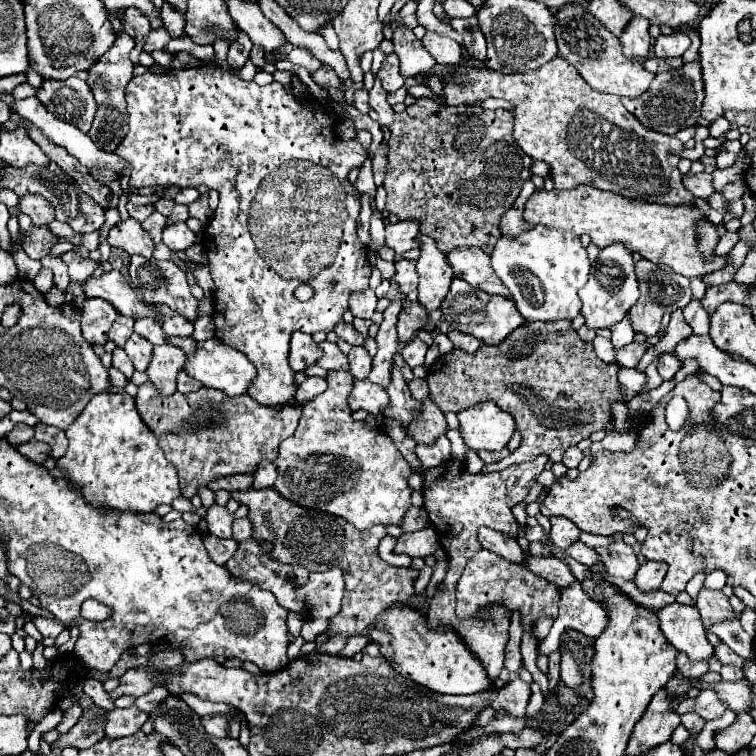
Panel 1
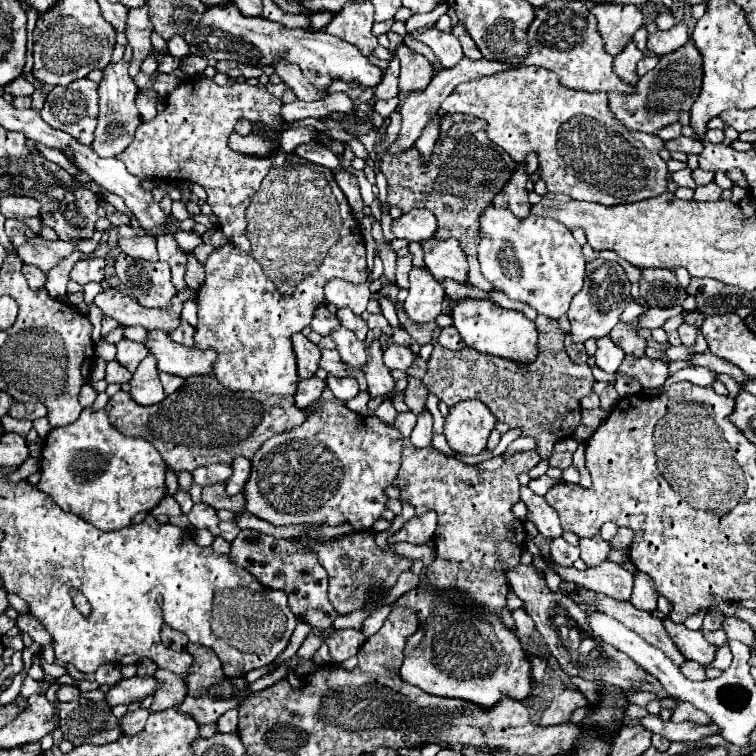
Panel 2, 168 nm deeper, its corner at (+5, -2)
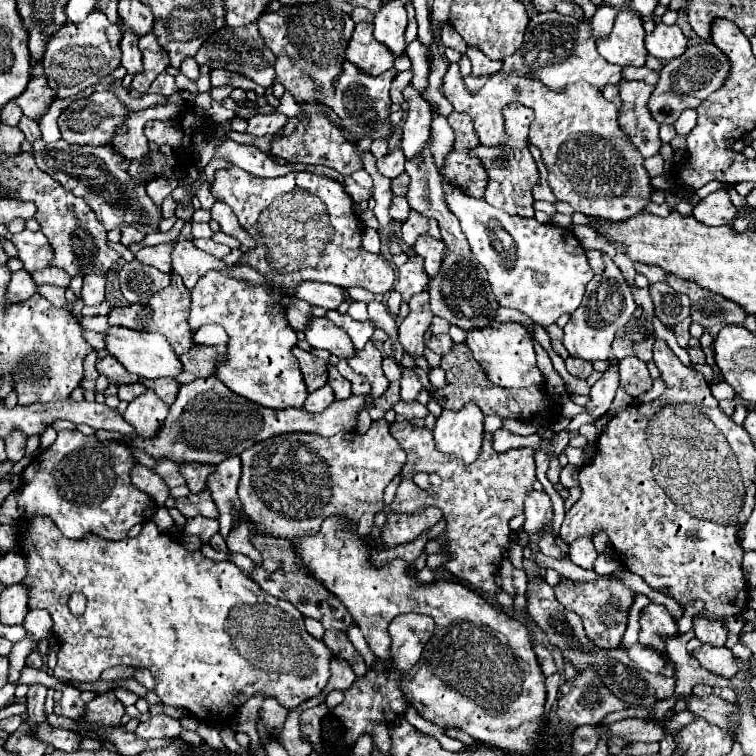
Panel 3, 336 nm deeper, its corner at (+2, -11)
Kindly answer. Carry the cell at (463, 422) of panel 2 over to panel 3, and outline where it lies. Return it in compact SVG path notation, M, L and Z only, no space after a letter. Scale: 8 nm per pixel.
M465 404L457 412L443 410L433 430L437 450L457 454L467 464L475 462L483 444L483 420L485 414L475 404Z

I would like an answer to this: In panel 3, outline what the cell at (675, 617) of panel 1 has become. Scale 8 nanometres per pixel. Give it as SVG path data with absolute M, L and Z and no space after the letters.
M703 644L697 650L693 650L691 656L695 660L699 660L699 664L705 670L709 670L713 674L719 674L723 678L733 678L737 674L737 670L739 670L731 650L725 648L725 646L723 648L715 648L711 644Z

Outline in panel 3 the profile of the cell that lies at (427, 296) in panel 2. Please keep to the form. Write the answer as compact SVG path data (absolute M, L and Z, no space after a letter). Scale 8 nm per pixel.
M419 292L409 300L411 312L399 324L399 342L407 354L423 354L423 336L433 322L433 312L429 310L429 292Z

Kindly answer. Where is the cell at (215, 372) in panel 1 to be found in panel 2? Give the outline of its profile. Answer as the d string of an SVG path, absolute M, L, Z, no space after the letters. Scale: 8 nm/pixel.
M154 329L148 331L144 347L156 359L158 371L178 375L188 379L192 375L212 375L212 363L216 359L216 351L200 351L198 347L188 349L180 347L170 339L168 333Z

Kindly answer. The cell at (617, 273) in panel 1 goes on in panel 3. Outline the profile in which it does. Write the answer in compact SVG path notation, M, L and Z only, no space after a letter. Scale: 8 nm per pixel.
M605 256L605 270L603 274L597 274L591 278L591 282L585 288L585 296L581 306L571 314L571 320L563 328L563 344L569 350L571 356L583 358L583 360L609 360L611 358L611 344L615 338L617 328L627 324L627 320L633 316L637 304L631 294L631 286L623 278L621 270L613 264L609 256Z

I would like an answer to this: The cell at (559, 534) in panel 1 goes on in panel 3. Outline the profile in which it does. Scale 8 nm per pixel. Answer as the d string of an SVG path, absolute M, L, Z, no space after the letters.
M531 490L525 498L525 526L523 530L529 536L543 534L553 520L553 506L545 492Z

